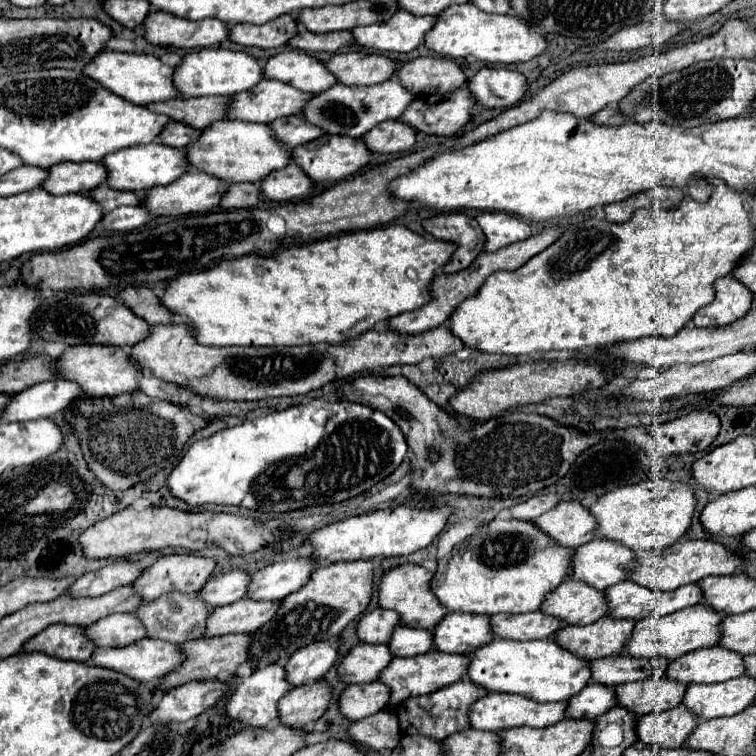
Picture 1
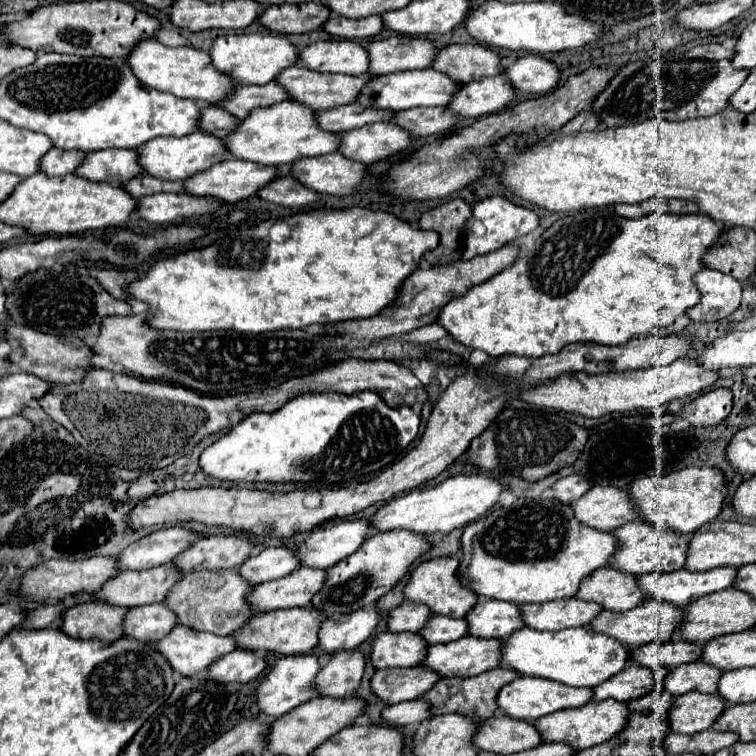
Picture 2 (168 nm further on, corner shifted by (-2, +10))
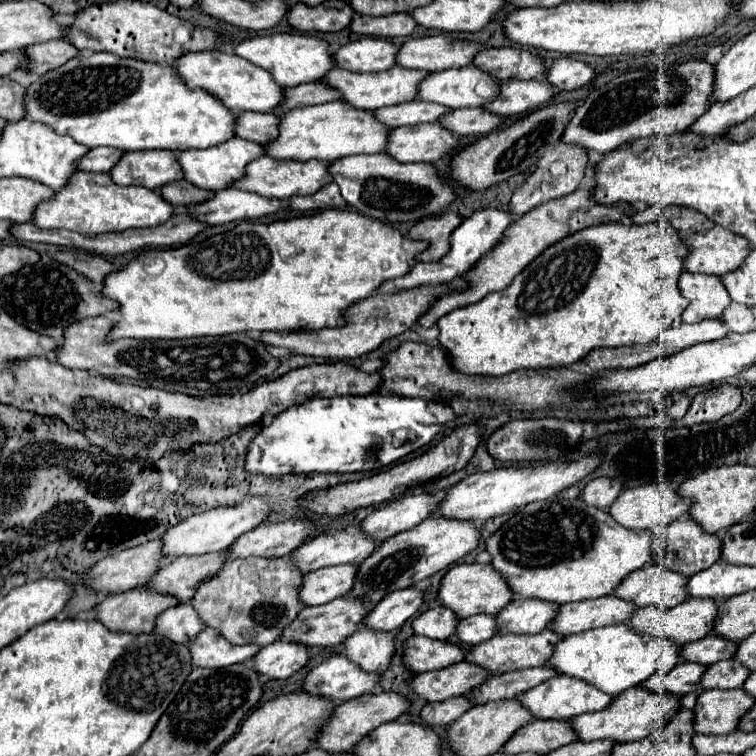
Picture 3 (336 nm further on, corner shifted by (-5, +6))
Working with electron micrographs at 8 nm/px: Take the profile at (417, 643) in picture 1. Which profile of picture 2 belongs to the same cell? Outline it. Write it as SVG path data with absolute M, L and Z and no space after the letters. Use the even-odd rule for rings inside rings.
M433 615L431 621L427 623L427 629L421 629L419 633L425 637L425 641L429 641L429 645L433 645L461 639L463 635L467 635L467 629L469 629L467 619Z

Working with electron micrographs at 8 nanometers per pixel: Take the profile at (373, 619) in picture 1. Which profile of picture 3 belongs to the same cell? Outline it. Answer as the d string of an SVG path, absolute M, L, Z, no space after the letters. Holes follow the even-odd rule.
M430 607L412 619L412 629L416 635L446 641L456 631L458 617L446 607Z

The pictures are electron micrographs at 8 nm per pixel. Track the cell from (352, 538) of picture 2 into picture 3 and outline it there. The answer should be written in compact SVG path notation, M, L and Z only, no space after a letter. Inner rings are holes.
M404 495L370 513L360 523L360 531L370 539L386 541L388 537L412 529L414 525L424 521L436 507L436 501L438 497L434 495Z

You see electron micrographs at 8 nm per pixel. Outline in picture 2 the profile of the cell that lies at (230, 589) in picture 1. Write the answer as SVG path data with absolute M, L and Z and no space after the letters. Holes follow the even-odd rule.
M267 547L261 553L247 559L239 573L253 585L285 577L301 567L301 559L297 557L295 549L289 547Z

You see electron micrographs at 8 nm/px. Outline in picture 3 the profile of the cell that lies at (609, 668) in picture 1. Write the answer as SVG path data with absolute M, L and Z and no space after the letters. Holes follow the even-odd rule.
M706 635L700 641L686 643L680 649L680 657L684 661L692 661L698 665L710 665L722 659L730 659L736 653L736 643L722 639L718 635Z

